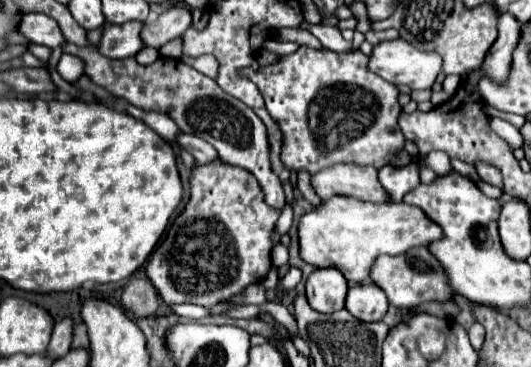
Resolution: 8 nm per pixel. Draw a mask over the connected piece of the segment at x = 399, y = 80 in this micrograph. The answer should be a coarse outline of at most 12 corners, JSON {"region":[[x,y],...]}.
{"region":[[398,39],[374,45],[368,69],[388,83],[430,89],[438,53]]}

